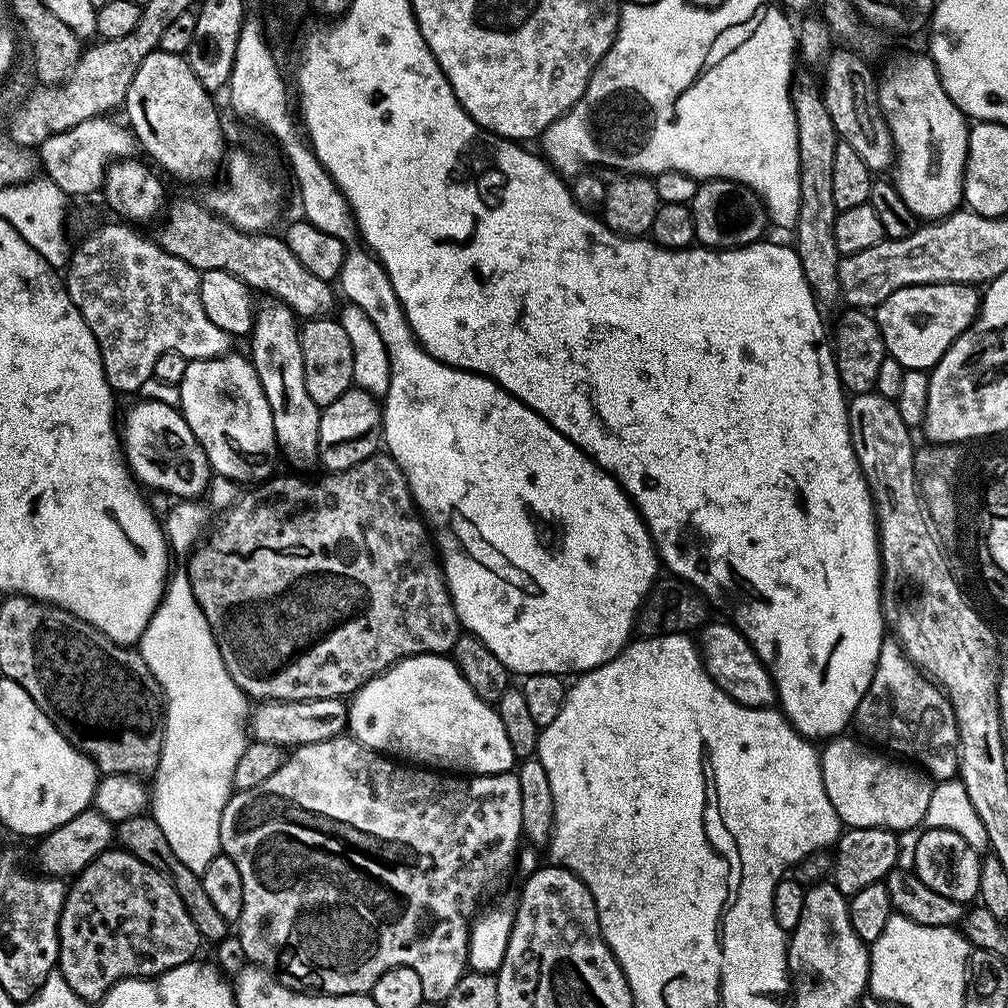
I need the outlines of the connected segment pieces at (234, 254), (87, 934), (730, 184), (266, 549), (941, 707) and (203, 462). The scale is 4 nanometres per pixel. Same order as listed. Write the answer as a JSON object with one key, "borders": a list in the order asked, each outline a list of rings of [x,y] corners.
{"borders":[[[[176,200],[167,205],[168,221],[158,235],[161,248],[174,254],[174,258],[182,258],[199,273],[226,270],[226,274],[234,274],[234,278],[246,282],[257,293],[264,292],[260,294],[282,301],[297,317],[328,318],[337,311],[333,285],[306,270],[284,238],[267,232],[243,232],[201,201],[200,204],[196,200]]],[[[123,850],[102,853],[80,871],[67,889],[58,922],[58,974],[66,978],[70,990],[74,990],[78,998],[98,1002],[119,980],[161,976],[166,970],[174,970],[174,966],[189,963],[202,947],[198,926],[194,926],[190,914],[186,914],[186,906],[176,887],[134,854]]],[[[705,180],[699,185],[692,199],[692,217],[696,240],[705,248],[725,250],[727,248],[747,248],[749,244],[757,243],[764,232],[764,227],[769,227],[768,210],[764,207],[763,200],[753,188],[747,188],[733,180]]],[[[377,454],[366,458],[366,462],[358,462],[358,466],[350,466],[350,470],[325,475],[321,484],[299,480],[296,474],[288,475],[292,476],[273,475],[257,483],[253,492],[245,496],[243,493],[223,513],[221,520],[224,521],[211,529],[207,539],[195,545],[192,555],[186,560],[188,581],[192,583],[194,598],[206,614],[206,622],[210,622],[210,630],[218,642],[222,662],[226,662],[226,670],[230,670],[230,678],[234,678],[245,696],[256,702],[302,702],[322,698],[339,700],[351,697],[365,682],[382,675],[387,668],[393,668],[407,656],[443,656],[451,653],[462,635],[460,619],[448,593],[448,584],[444,581],[444,570],[429,525],[422,519],[412,500],[408,479],[398,462],[394,462],[387,454]]],[[[885,639],[883,646],[880,647],[872,681],[862,698],[862,702],[856,707],[854,724],[855,727],[860,727],[861,734],[859,733],[859,735],[865,741],[871,742],[873,745],[881,744],[881,746],[876,746],[895,754],[897,757],[903,758],[905,761],[915,762],[923,771],[937,781],[951,780],[957,775],[958,741],[956,738],[956,715],[952,709],[952,703],[944,695],[944,689],[940,685],[932,683],[905,656],[895,639]]],[[[141,399],[128,413],[122,416],[122,451],[126,457],[129,472],[137,484],[145,489],[157,488],[160,492],[169,492],[172,498],[200,498],[208,491],[208,482],[214,473],[206,458],[206,450],[194,438],[190,426],[184,421],[184,413],[179,407],[160,401]]]]}

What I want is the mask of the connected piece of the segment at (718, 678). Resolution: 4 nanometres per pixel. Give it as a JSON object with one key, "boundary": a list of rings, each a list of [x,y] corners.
{"boundary":[[[709,622],[703,625],[698,632],[698,647],[710,678],[734,702],[747,708],[770,708],[777,703],[776,687],[766,666],[758,658],[747,638],[737,630],[735,623]]]}

